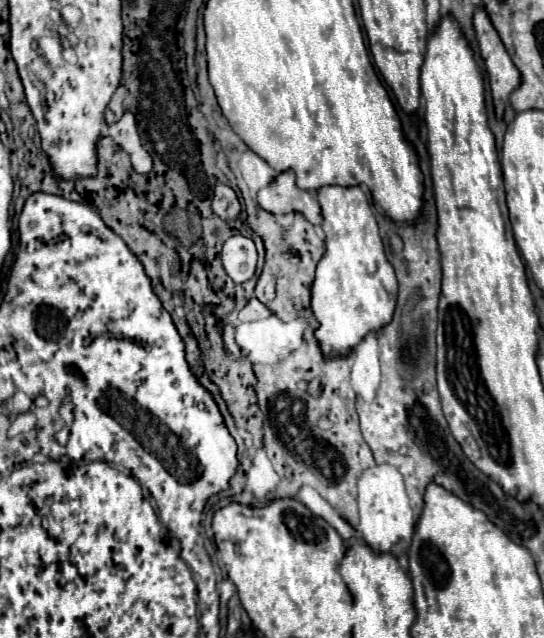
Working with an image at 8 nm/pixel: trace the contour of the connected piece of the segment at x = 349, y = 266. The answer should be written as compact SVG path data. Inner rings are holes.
M324 186L318 190L318 202L324 218L326 252L316 264L312 282L310 308L318 320L314 336L324 356L346 354L358 346L366 334L390 324L396 308L398 282L392 264L386 260L378 224L360 186Z

